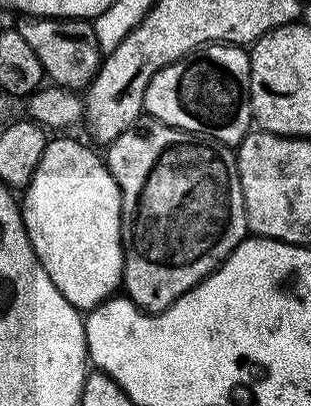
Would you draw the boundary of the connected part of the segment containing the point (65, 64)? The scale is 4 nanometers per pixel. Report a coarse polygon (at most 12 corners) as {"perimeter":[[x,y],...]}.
{"perimeter":[[22,16],[49,83],[89,88],[104,55],[90,20]]}

